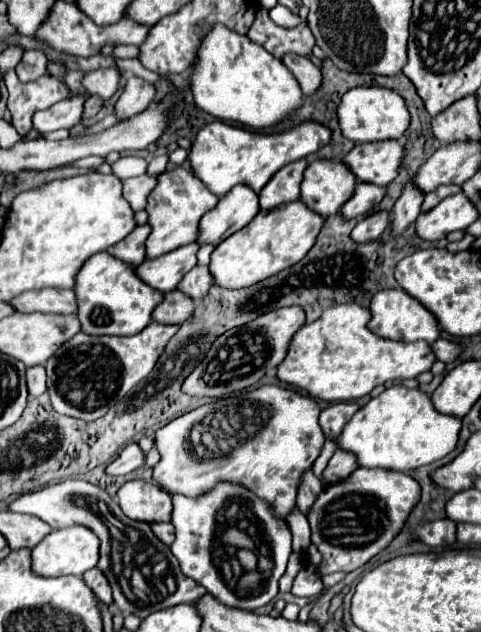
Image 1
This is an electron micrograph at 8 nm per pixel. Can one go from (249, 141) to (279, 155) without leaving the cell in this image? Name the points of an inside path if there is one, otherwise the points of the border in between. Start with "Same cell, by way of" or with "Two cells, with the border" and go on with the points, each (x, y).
Same cell, by way of (264, 148)

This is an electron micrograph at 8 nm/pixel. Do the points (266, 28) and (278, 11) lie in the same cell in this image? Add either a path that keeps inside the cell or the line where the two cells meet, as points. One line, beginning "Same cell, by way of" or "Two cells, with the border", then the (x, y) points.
Two cells, with the border (268, 11), (271, 20), (273, 20), (275, 24), (284, 26), (285, 28), (294, 28), (303, 21)

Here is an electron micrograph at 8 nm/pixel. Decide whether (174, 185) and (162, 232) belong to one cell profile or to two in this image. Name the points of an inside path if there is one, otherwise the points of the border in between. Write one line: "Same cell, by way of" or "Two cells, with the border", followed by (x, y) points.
Same cell, by way of (172, 197), (180, 217)

